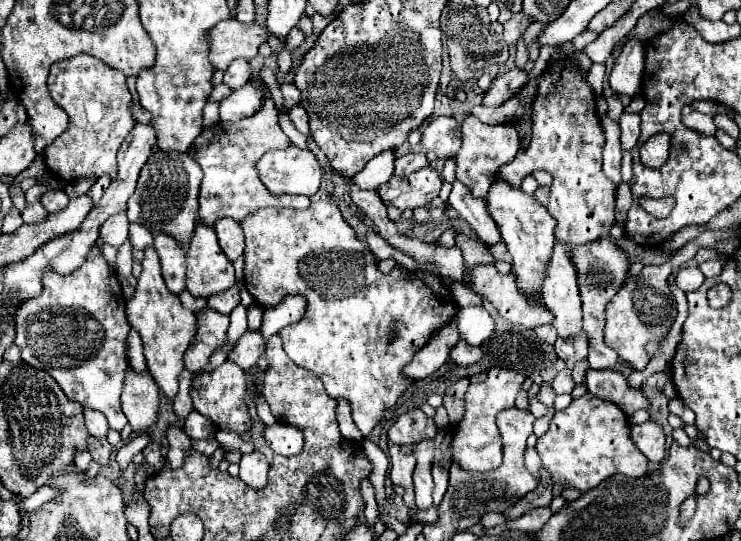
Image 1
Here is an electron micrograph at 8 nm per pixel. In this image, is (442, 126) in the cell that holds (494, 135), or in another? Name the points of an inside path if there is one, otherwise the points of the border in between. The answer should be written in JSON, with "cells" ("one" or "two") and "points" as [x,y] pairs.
{"cells":"two","points":[[454,157],[461,146],[461,124]]}

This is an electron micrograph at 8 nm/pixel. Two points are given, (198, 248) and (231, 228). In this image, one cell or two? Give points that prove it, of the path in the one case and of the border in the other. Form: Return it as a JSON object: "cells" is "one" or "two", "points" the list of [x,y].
{"cells":"two","points":[[213,226],[214,232],[216,233],[222,252],[233,262]]}

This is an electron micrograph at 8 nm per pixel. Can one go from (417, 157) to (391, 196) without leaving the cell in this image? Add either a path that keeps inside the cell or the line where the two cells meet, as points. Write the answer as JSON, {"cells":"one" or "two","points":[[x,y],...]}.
{"cells":"two","points":[[394,175],[401,176],[402,178],[410,177],[410,174],[413,174],[418,170],[423,170],[424,168],[429,167]]}

